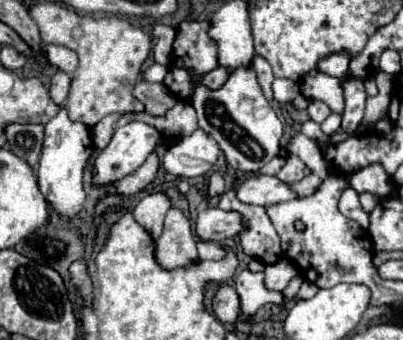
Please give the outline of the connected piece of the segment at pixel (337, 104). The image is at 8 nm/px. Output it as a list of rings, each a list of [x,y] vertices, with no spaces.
[[[308,72],[300,82],[300,90],[308,100],[320,100],[332,112],[342,114],[344,94],[340,90],[340,80],[336,80],[332,76],[324,76],[322,72],[316,72],[314,76],[312,76],[312,72]]]

